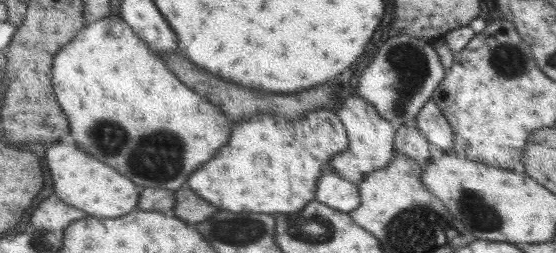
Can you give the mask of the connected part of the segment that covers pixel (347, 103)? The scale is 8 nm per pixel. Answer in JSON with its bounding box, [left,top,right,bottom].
[327,95,397,184]

